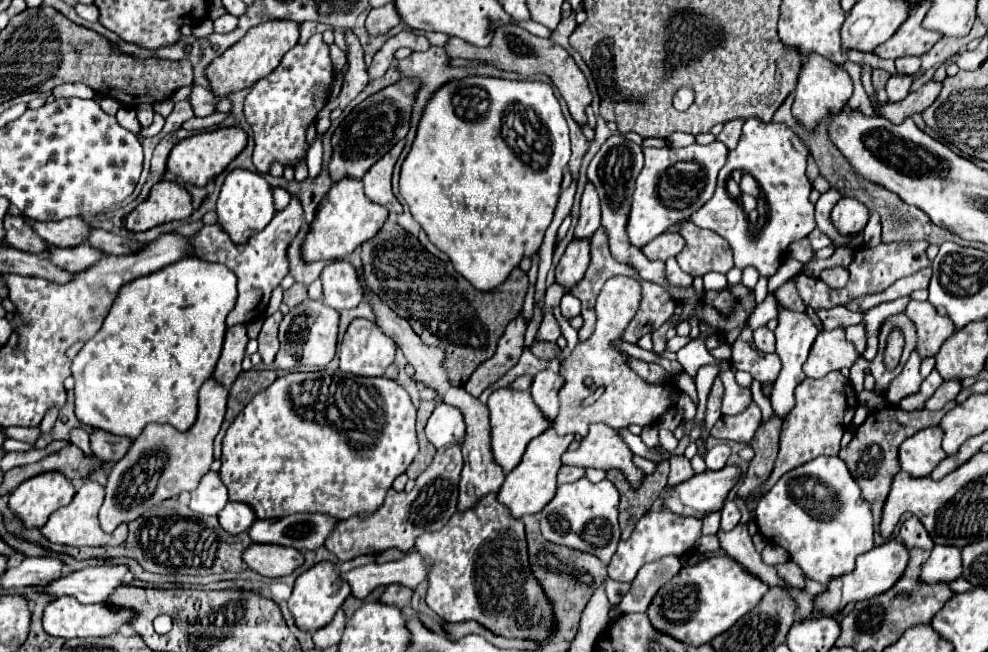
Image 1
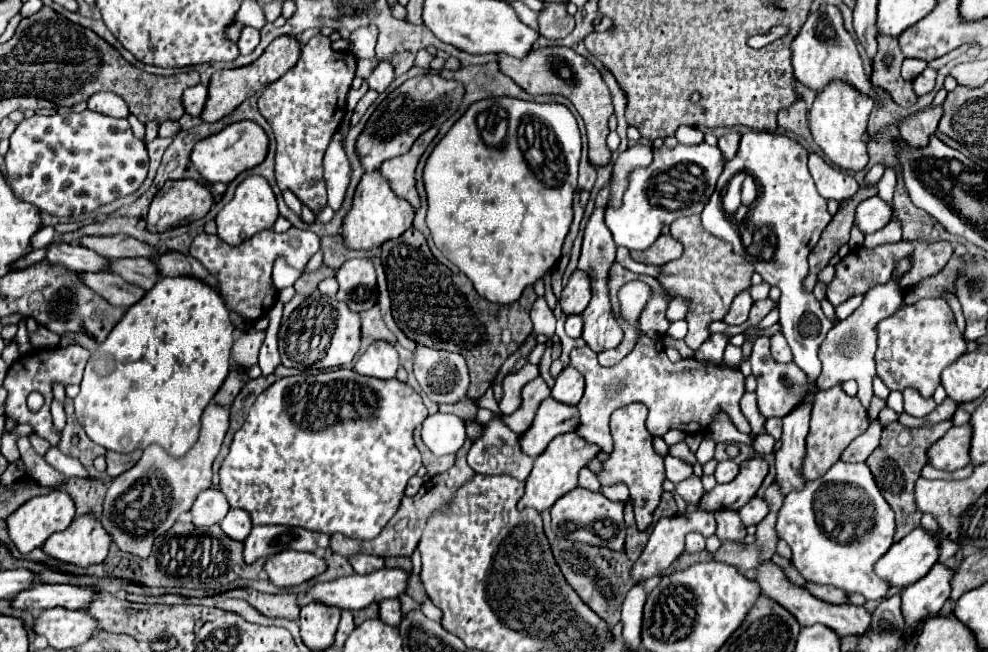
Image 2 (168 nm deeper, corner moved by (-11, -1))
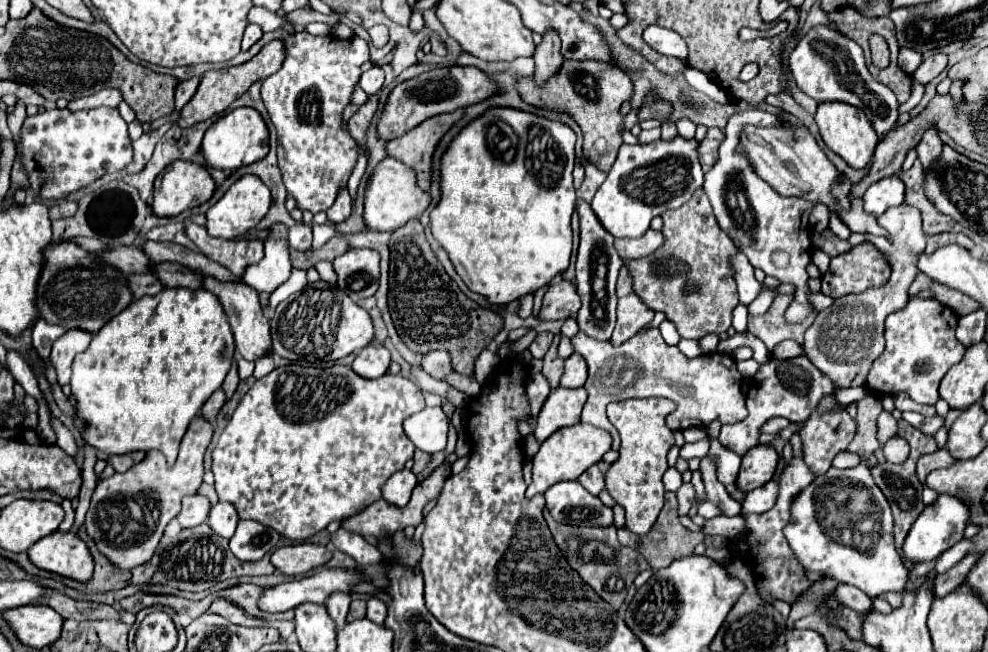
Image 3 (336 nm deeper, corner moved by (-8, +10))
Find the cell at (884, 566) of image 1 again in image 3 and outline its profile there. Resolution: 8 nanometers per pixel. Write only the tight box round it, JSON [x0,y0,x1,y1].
[902,495,966,563]

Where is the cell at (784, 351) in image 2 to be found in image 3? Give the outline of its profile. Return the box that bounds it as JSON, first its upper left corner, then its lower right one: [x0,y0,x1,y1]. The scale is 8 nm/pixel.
[772,341,802,359]

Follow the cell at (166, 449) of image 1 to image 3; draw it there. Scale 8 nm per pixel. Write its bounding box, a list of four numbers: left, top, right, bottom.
[86,415,214,569]

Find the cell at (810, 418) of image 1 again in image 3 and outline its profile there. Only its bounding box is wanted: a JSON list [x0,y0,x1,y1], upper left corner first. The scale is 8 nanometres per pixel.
[800,393,858,475]

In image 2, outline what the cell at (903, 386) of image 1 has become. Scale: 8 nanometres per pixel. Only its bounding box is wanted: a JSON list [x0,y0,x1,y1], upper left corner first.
[903,388,935,418]

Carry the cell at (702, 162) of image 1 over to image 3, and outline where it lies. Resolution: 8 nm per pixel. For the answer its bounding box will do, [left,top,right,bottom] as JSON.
[590,135,704,237]

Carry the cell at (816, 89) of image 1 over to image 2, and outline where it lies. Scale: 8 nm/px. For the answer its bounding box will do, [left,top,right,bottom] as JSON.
[809,80,873,170]

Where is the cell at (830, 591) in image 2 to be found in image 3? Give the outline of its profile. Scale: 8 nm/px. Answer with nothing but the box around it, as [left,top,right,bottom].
[834,583,872,615]

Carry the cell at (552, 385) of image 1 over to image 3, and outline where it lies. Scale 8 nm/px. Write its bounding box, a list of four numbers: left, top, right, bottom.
[560,353,588,389]

